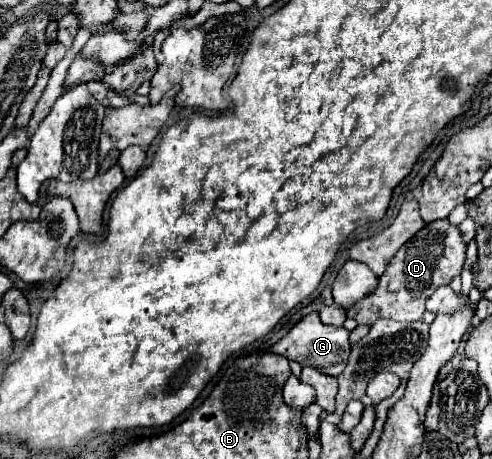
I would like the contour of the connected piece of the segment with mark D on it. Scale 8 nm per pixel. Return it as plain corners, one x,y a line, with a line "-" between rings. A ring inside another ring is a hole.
448,218
430,222
410,242
406,242
396,252
396,256
388,262
384,274
380,276
380,282
378,282
376,290
370,296
366,296
360,302
356,302
354,306
350,306
346,310
346,314
348,314
348,318
354,318
356,322
364,322
364,324
372,324
376,318
392,318
392,320
398,320
398,322
416,322
416,320
421,320
426,300
432,296
432,292
440,284
448,284
454,276
460,274
464,260
466,260
466,244
462,240
462,234
460,234
458,226
450,224

